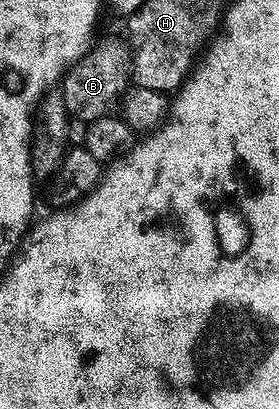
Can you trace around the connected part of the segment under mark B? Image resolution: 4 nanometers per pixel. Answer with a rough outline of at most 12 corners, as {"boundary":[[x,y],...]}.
{"boundary":[[122,41],[94,44],[59,95],[72,120],[108,117],[133,81]]}

